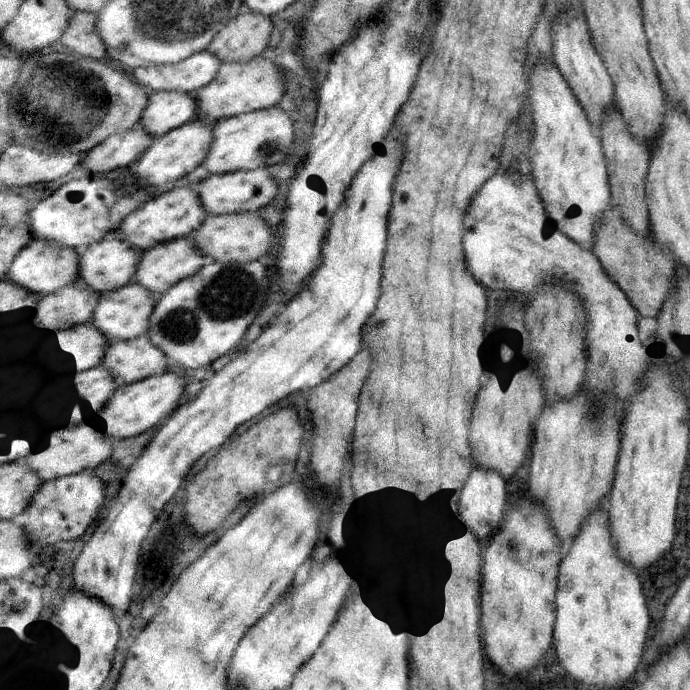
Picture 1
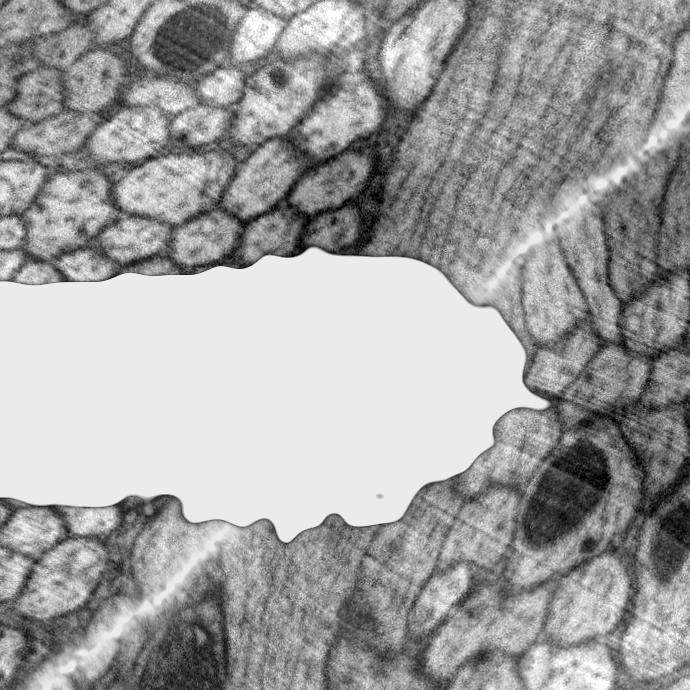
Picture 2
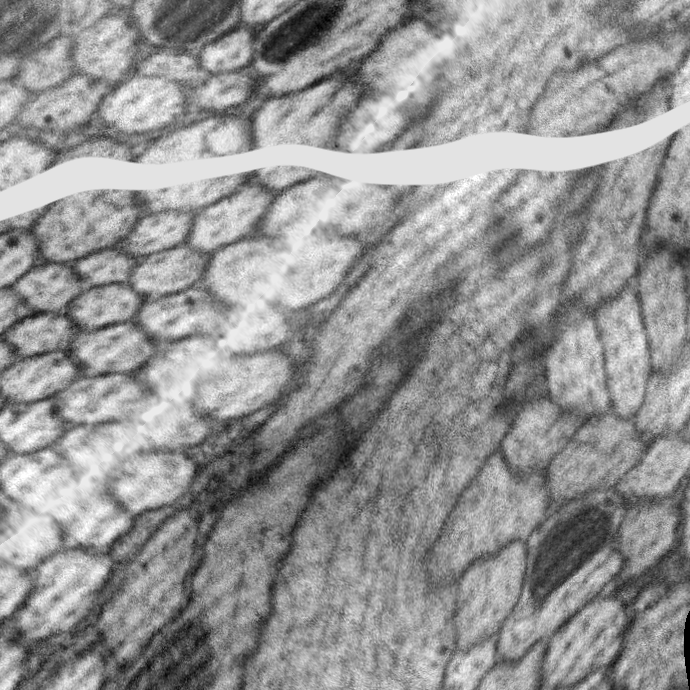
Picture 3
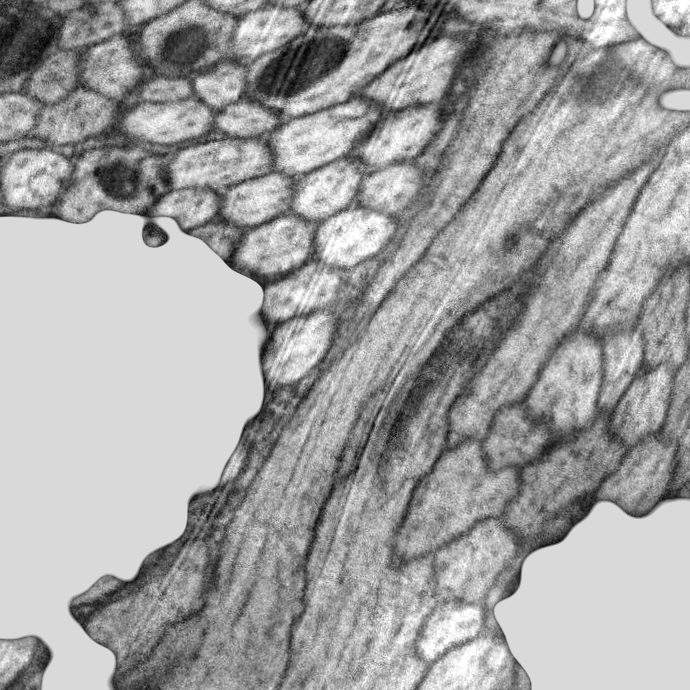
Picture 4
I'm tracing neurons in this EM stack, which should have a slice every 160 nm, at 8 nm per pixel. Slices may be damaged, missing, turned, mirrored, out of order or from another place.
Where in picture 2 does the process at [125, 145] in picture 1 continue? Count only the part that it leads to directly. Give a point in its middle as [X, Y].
[202, 124]

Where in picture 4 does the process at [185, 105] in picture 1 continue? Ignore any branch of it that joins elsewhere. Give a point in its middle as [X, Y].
[221, 85]

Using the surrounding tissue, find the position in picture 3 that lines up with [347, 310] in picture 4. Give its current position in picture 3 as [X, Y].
[341, 329]

